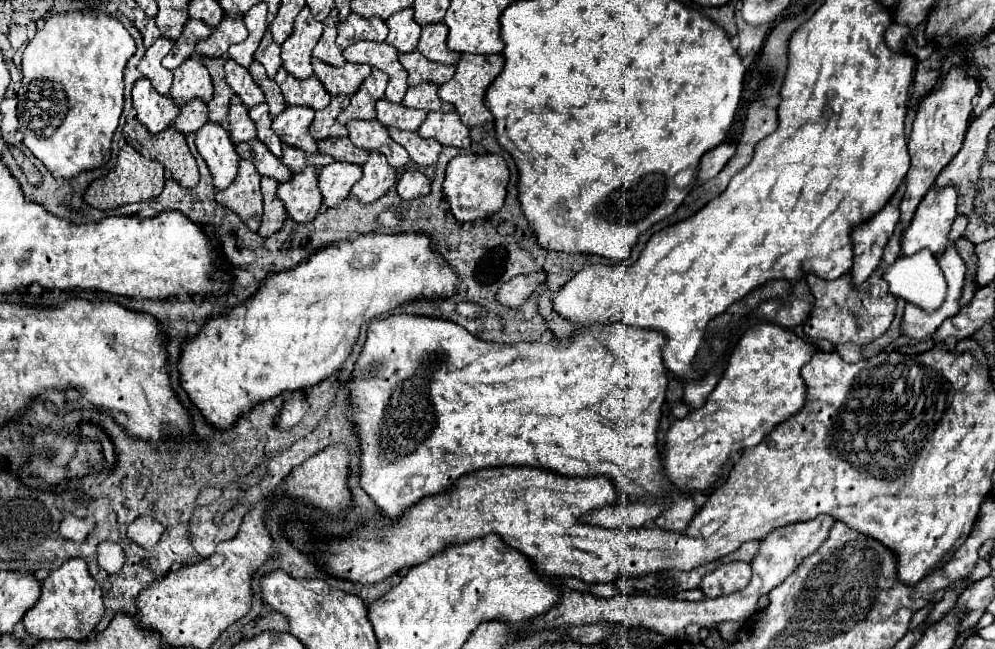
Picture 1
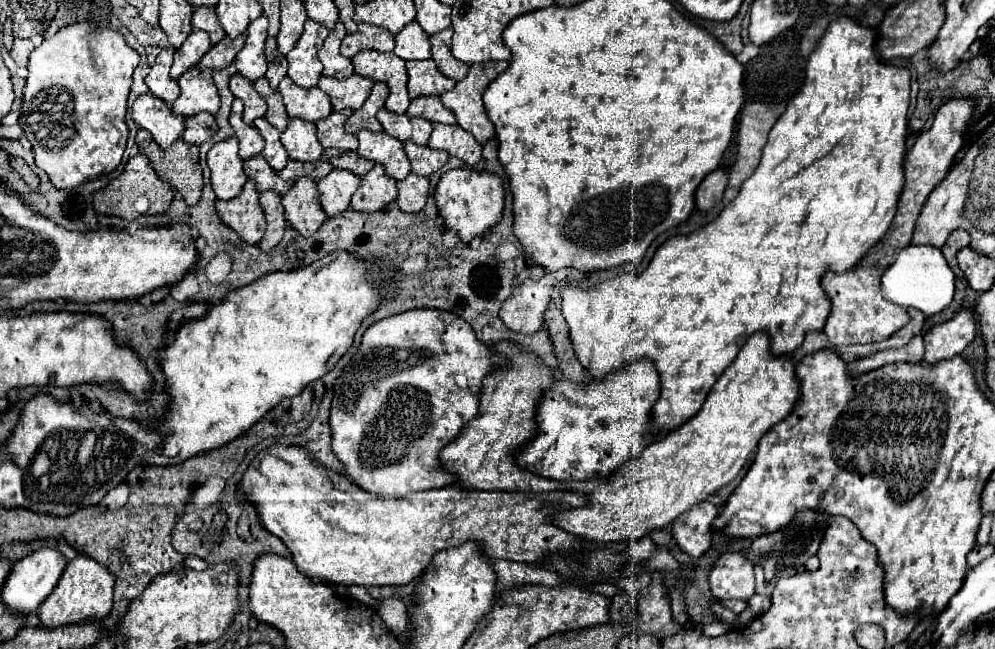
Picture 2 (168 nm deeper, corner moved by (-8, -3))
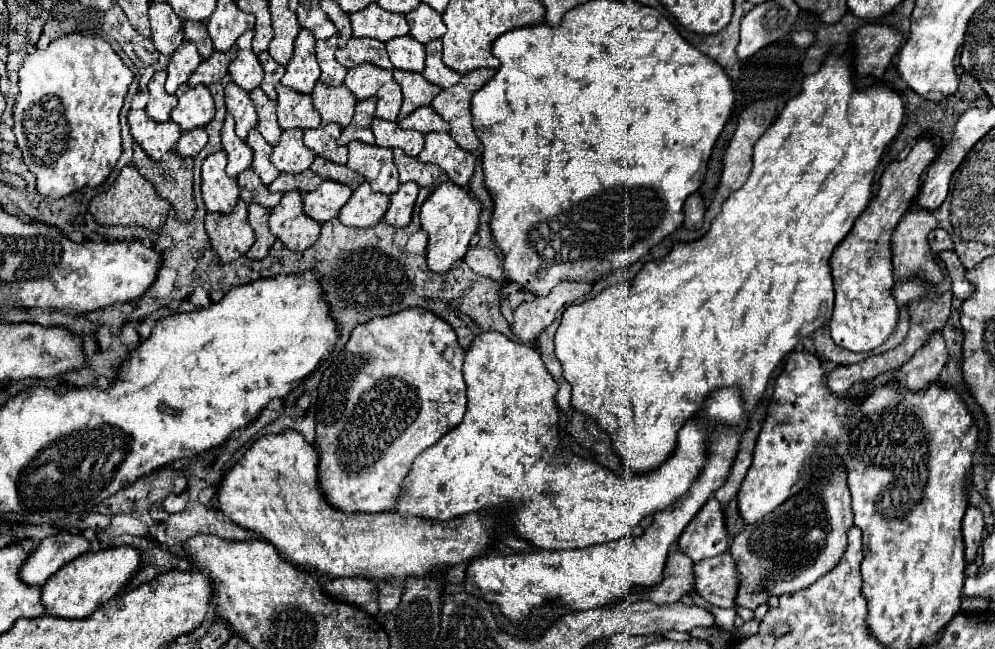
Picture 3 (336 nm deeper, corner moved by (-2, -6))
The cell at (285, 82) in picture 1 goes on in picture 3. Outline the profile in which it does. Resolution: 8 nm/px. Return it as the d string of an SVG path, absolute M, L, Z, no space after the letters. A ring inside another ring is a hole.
M276 85L278 93L278 125L280 129L316 129L320 127L320 115L314 109L312 95L300 95L294 89Z

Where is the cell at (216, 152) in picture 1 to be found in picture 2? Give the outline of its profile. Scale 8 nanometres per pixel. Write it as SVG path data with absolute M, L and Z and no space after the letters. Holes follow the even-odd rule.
M234 136L210 148L208 166L212 172L212 190L216 192L218 200L232 200L240 196L248 178L242 170L242 160L238 158L238 140Z

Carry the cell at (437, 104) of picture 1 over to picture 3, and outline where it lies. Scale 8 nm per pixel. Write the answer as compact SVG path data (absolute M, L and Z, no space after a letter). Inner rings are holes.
M424 105L410 113L406 119L398 123L402 129L416 129L420 133L430 133L430 131L450 131L448 121L444 121L430 105Z

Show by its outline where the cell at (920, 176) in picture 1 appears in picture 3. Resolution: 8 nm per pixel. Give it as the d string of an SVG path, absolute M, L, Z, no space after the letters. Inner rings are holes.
M922 137L904 161L892 161L880 179L880 191L872 205L858 217L852 231L836 247L830 269L836 291L836 305L830 319L830 335L836 345L850 351L874 351L896 329L900 309L890 295L894 285L892 235L920 191L922 171L936 159L938 147L932 137Z

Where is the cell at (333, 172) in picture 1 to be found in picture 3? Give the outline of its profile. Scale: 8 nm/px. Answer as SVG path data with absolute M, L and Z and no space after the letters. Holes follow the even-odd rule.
M322 181L318 189L304 195L304 213L318 223L338 217L342 205L350 199L352 189L340 185L338 181Z

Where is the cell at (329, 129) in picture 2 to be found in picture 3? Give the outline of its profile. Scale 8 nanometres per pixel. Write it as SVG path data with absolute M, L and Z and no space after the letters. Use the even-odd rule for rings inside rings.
M328 123L318 129L306 129L304 131L304 145L328 161L346 163L348 147L336 143L336 139L340 137L340 131L342 131L342 127L338 123Z

